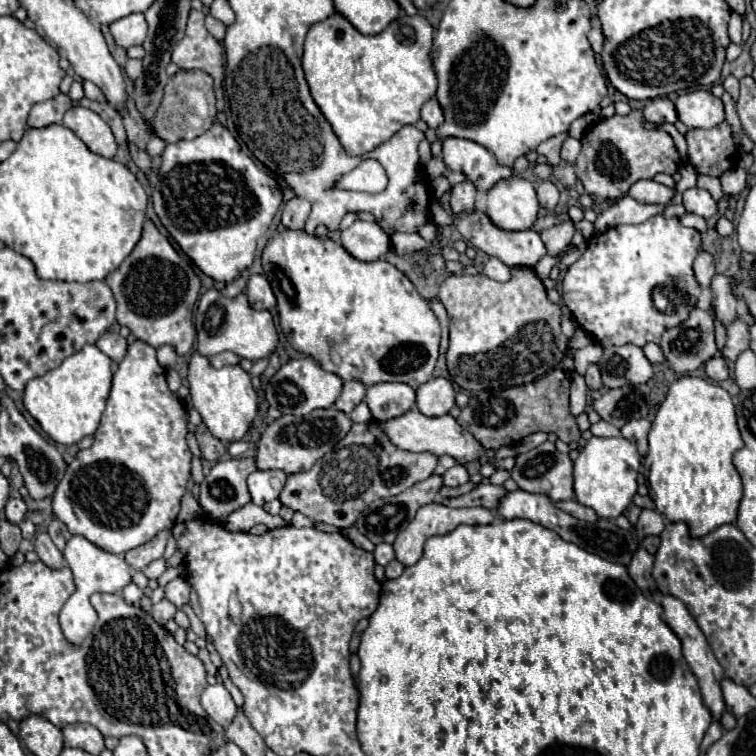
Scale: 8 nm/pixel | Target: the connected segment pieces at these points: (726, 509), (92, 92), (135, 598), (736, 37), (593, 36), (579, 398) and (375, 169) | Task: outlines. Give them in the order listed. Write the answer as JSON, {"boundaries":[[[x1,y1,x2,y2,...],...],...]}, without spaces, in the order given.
{"boundaries":[[[682,376,668,391,664,403,660,405,652,429,648,433,650,451,646,455,648,461,648,481,650,481,650,497,656,509,672,523,686,523,690,527,692,537,704,537,718,529,720,525,734,523,738,505,742,499,742,481,732,465,732,455,744,447,736,425,736,413,728,391,720,385,692,377]],[[82,81,82,87,84,87,84,95,86,95,88,99,104,103,104,95,102,95,102,91,100,91,92,81]],[[130,583,130,585,122,591,122,597,124,597,128,603,132,603,132,605,140,605,140,599,144,597,144,593,142,593,142,589,138,589,134,583]],[[732,13,732,19,730,19,730,39,732,43,742,43,742,17,738,13]],[[594,19,594,25,592,25,592,31,590,31,590,35,588,35,588,41,590,41,594,53,600,53,600,51,602,51,604,35,602,35,602,29,600,29,600,25,598,25,596,19]],[[574,373,572,375,572,387,570,387,570,412,577,417,584,412,587,405,586,400,586,381,582,375]],[[364,159,364,163,360,163,360,167,342,175,334,185,338,189,380,193,380,191,384,191,386,183,388,183,388,177,386,177,384,167,380,163,376,163,376,159]]]}

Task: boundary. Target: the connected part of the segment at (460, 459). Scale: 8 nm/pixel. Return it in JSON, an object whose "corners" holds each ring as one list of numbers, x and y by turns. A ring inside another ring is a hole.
{"corners":[[412,409,412,411,408,411,408,415,400,415,400,419,380,423,380,427,384,427,384,433,392,439,392,443,404,451,414,451,414,453,426,451,426,453,432,453,436,457,450,455,460,465,466,465,470,461,478,461,480,457,486,455,486,449,474,439,474,435,470,431,462,429,452,415,426,417,418,409]]}

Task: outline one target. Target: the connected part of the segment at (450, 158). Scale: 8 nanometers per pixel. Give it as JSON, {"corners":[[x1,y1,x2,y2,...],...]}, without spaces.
{"corners":[[448,137,442,141,442,161,448,169,464,173,478,191,492,189,500,179,510,179,514,171,510,167,500,167,496,157,482,145]]}

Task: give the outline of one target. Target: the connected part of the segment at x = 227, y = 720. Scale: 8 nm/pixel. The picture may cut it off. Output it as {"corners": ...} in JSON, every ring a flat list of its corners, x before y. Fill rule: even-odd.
{"corners":[[222,683,216,685,208,685,202,693,200,699,202,707,206,709,206,713,220,723,224,729,228,729,228,725,232,723,232,719,236,717,236,703,232,699,232,695,228,693,228,689]]}

